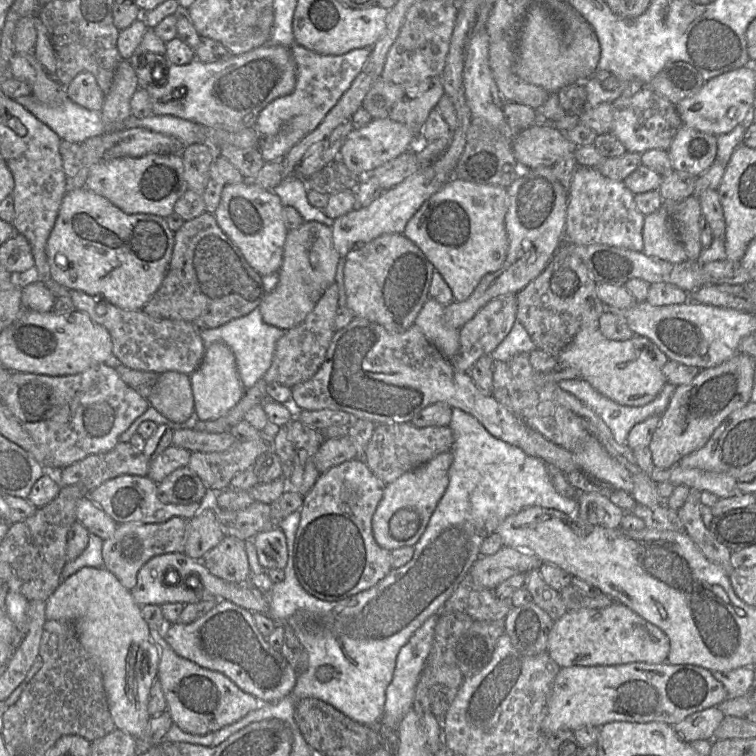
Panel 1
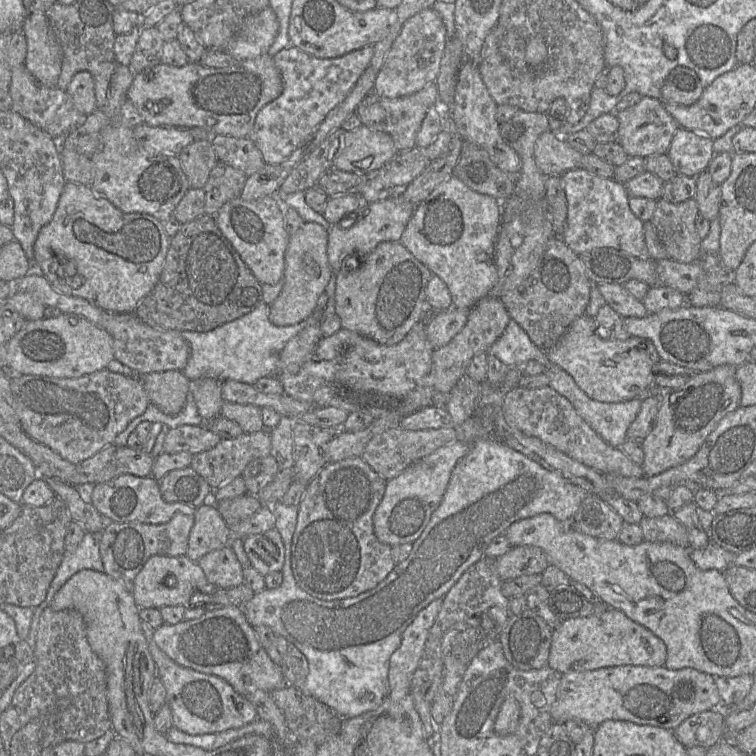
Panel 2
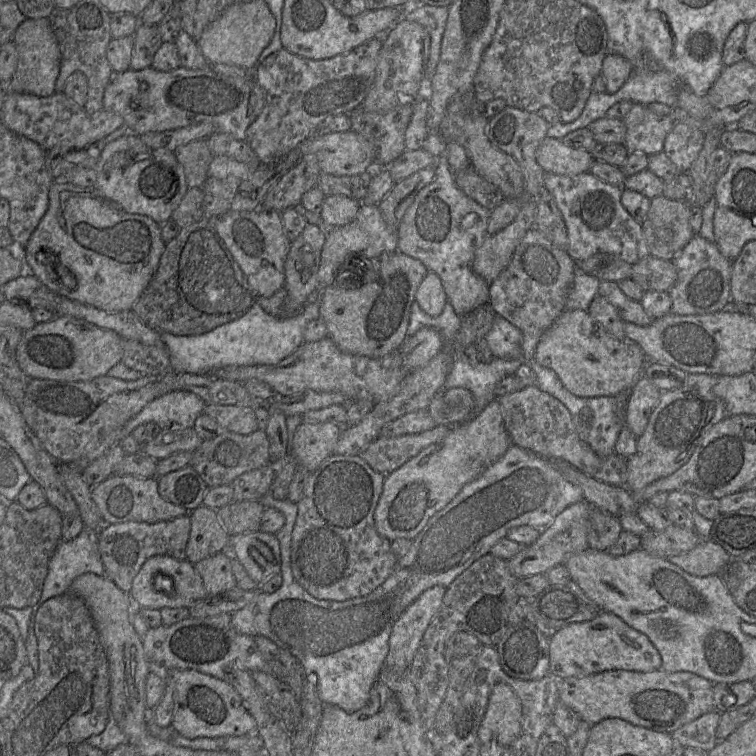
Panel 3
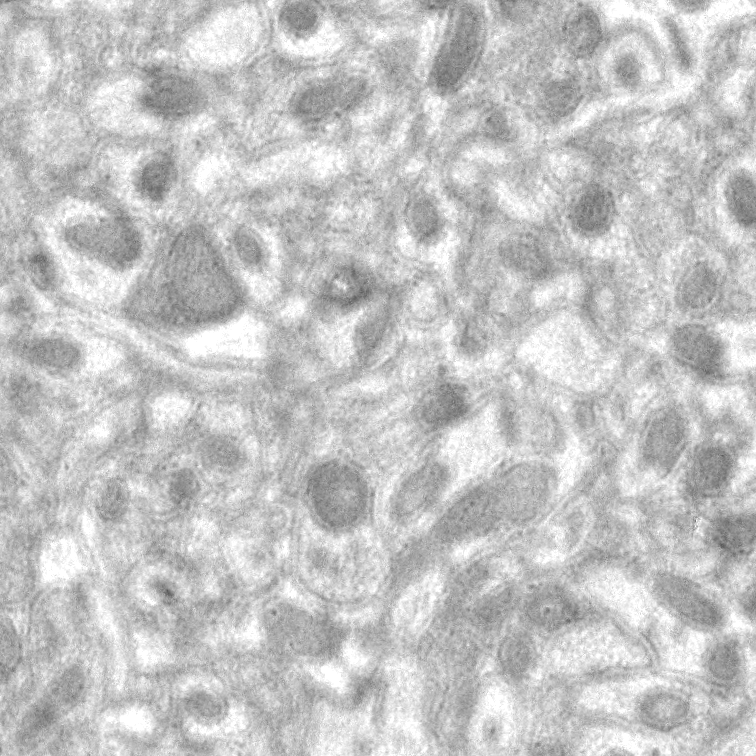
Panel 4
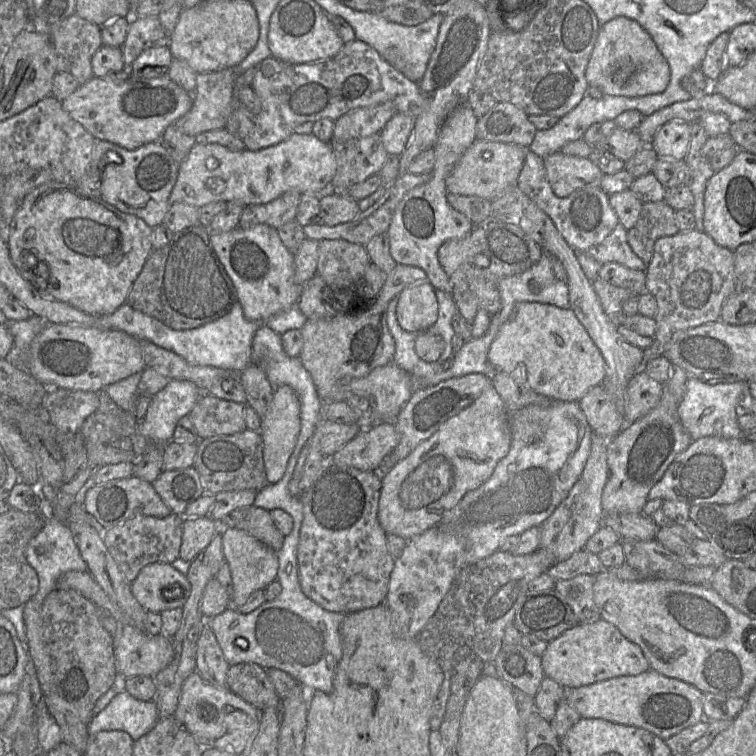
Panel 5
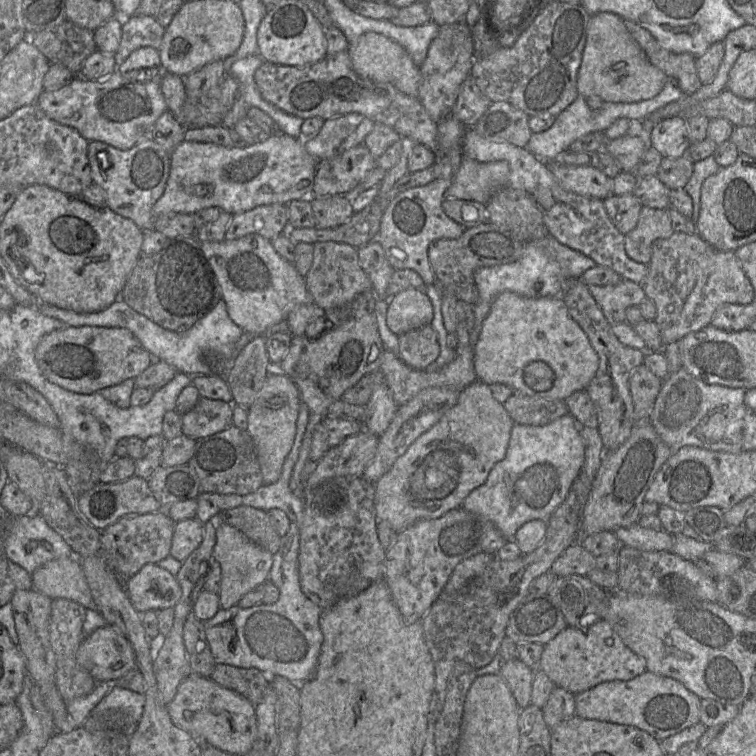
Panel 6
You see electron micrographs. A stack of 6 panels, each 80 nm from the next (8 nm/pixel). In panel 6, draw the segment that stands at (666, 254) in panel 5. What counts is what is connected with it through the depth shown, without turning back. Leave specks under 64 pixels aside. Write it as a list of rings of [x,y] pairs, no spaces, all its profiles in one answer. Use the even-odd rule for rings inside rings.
[[[674,232],[669,238],[656,240],[652,246],[652,256],[647,268],[646,279],[641,285],[645,296],[651,299],[656,307],[654,322],[660,330],[662,348],[710,325],[719,307],[725,304],[748,304],[753,299],[753,288],[743,273],[735,252],[717,250],[697,233]]]

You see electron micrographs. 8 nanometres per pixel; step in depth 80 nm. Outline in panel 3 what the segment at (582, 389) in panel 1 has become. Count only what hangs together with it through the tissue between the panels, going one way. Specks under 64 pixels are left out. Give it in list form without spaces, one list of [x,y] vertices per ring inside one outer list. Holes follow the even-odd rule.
[[[528,363],[535,373],[535,385],[559,400],[569,410],[572,422],[580,439],[587,443],[599,456],[607,456],[615,451],[618,435],[625,426],[624,412],[627,394],[618,397],[578,397],[569,392],[552,370],[540,364]]]

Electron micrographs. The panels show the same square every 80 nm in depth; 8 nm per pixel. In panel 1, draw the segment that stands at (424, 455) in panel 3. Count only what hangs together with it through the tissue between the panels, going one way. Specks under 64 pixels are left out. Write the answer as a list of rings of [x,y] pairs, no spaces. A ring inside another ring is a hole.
[[[449,450],[387,484],[372,519],[373,535],[379,546],[393,551],[416,545],[448,488],[452,461],[453,454]]]

